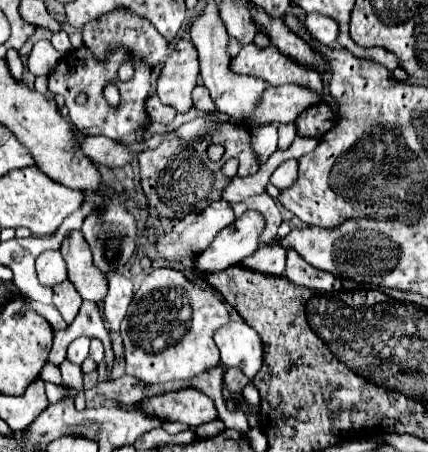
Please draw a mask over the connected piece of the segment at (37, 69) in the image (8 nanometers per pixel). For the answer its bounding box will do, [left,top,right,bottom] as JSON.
[27,40,59,76]

